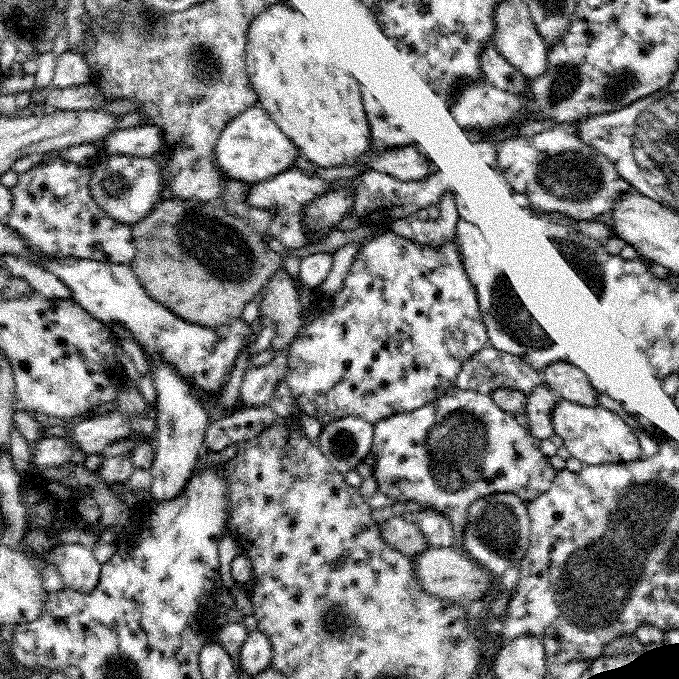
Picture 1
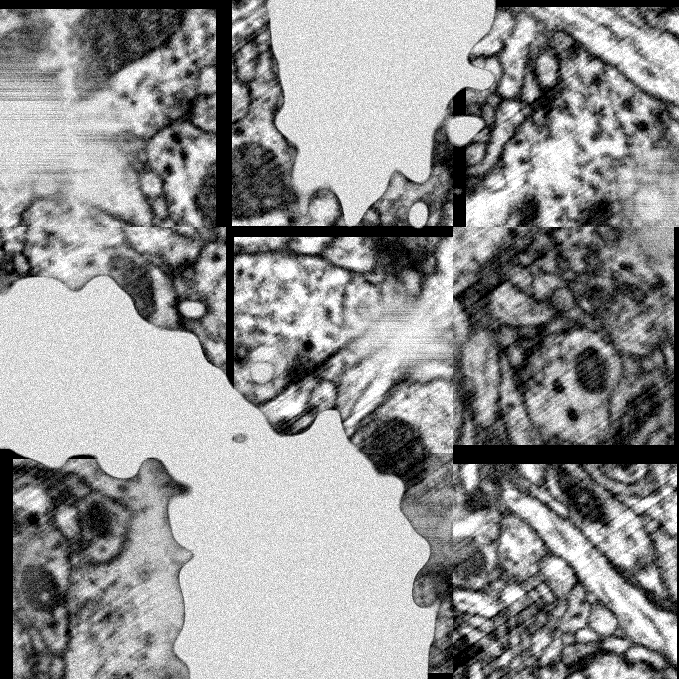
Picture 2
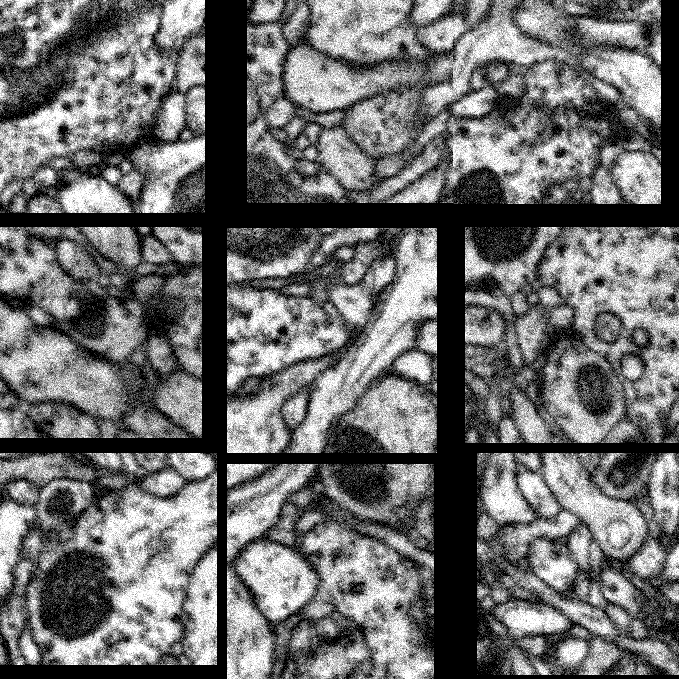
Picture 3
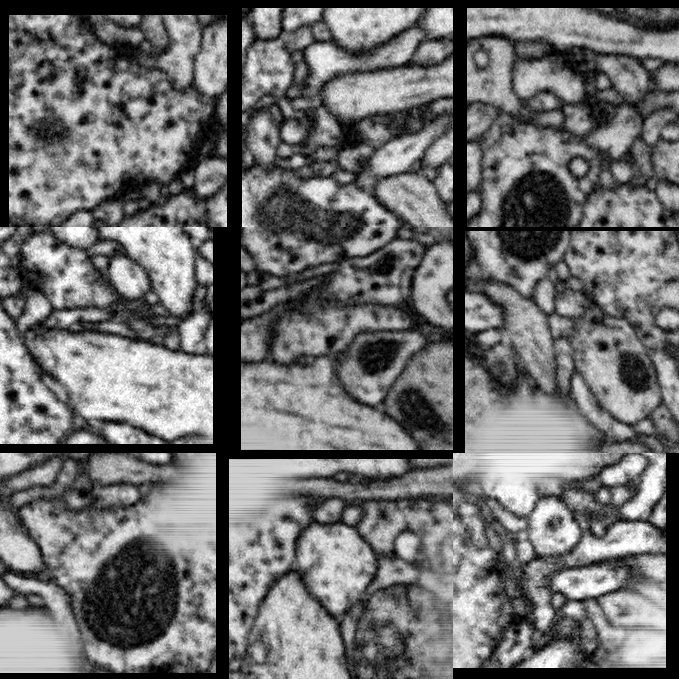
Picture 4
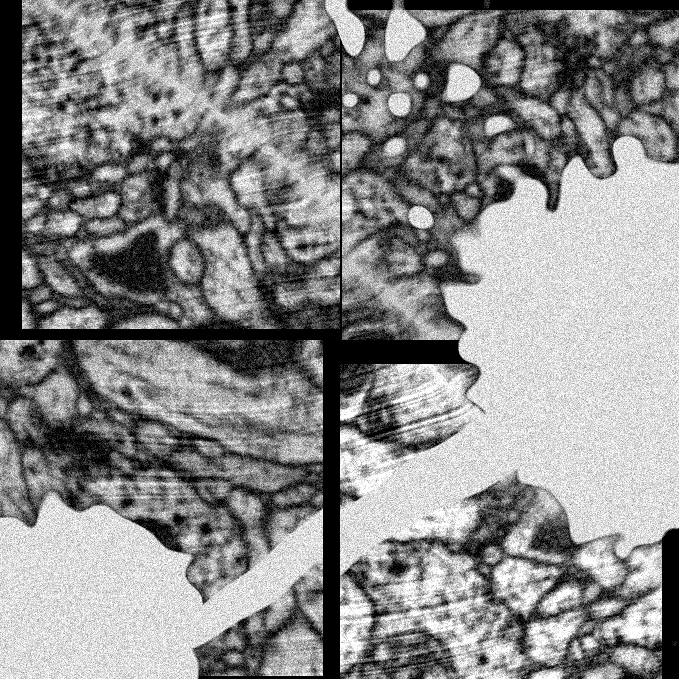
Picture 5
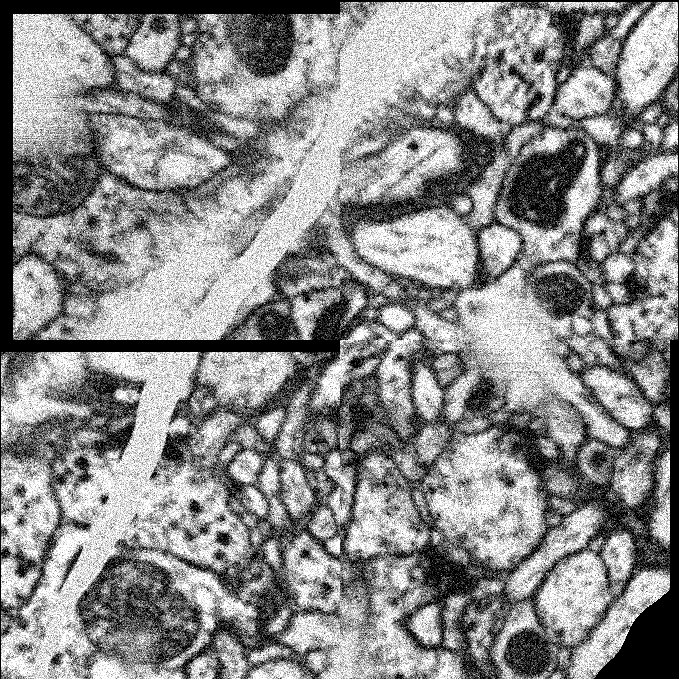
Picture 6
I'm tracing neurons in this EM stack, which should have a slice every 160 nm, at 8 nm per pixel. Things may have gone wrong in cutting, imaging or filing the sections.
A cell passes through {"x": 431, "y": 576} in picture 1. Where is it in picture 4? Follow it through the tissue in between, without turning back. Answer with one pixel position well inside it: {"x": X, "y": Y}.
{"x": 349, "y": 98}

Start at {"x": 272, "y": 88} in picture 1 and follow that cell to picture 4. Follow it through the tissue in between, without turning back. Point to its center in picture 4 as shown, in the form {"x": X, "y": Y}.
{"x": 300, "y": 662}

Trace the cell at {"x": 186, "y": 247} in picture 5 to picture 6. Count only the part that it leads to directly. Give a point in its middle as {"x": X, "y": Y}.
{"x": 498, "y": 247}

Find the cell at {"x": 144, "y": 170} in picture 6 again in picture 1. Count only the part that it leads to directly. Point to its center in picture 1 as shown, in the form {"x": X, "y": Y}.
{"x": 252, "y": 147}

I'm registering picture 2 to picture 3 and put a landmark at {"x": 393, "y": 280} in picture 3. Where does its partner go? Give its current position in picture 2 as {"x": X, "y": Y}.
{"x": 432, "y": 267}

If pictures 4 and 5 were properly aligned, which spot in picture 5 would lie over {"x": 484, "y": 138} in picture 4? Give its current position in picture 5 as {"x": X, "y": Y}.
{"x": 471, "y": 117}

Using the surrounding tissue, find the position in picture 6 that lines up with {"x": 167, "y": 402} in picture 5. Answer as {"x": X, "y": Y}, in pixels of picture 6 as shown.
{"x": 400, "y": 161}

